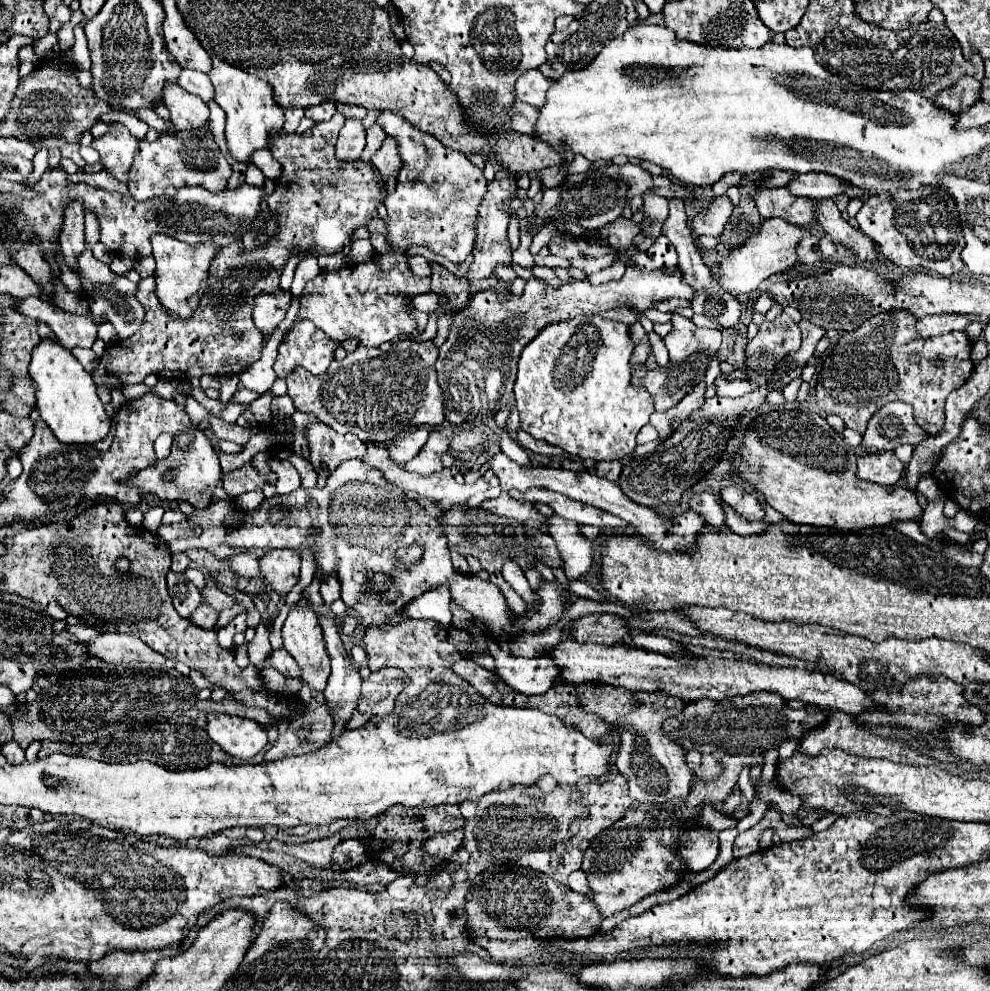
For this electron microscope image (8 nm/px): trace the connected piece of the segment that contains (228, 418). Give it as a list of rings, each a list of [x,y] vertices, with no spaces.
[[[226,403],[226,407],[222,407],[220,411],[220,419],[226,421],[226,423],[236,423],[236,419],[240,417],[242,409],[238,409],[238,403]]]

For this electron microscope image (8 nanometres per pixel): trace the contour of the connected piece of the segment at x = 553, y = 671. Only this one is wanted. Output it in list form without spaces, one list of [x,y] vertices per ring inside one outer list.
[[[506,645],[490,647],[490,655],[494,657],[494,667],[502,681],[524,695],[546,693],[562,671],[548,655],[536,655],[532,659],[514,657]]]

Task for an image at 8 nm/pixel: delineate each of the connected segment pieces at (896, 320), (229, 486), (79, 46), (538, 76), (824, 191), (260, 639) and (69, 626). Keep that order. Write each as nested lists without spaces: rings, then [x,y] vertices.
[[[888,311],[844,333],[822,361],[816,379],[818,407],[840,415],[848,429],[862,435],[870,417],[882,405],[904,401],[914,407],[914,421],[928,435],[938,435],[944,427],[944,401],[948,393],[962,387],[972,375],[972,341],[966,331],[922,339],[916,333],[916,321],[908,311]]]
[[[246,463],[242,465],[240,469],[234,469],[230,473],[226,473],[222,477],[222,487],[226,489],[226,493],[230,495],[230,499],[236,499],[248,491],[254,491],[254,489],[262,489],[266,483],[276,483],[276,473],[258,473],[256,467],[252,463]]]
[[[82,23],[74,27],[74,35],[76,35],[76,41],[72,45],[72,55],[74,55],[76,67],[88,71],[90,69],[90,53],[88,53],[88,47],[86,47],[86,37],[84,37],[84,31],[82,31]]]
[[[538,69],[526,71],[516,81],[516,99],[540,107],[544,103],[548,87],[550,87],[550,79],[546,79]]]
[[[796,173],[788,181],[786,189],[796,197],[828,199],[828,197],[836,197],[838,193],[852,191],[854,187],[846,187],[846,183],[838,183],[836,179],[830,179],[830,175],[822,175],[822,173]]]
[[[260,623],[256,629],[254,641],[248,645],[248,659],[250,659],[250,663],[256,663],[256,667],[262,667],[264,659],[270,653],[272,653],[272,647],[270,647],[270,639],[268,639],[268,629]]]
[[[72,615],[64,619],[66,621],[66,631],[72,635],[72,639],[76,641],[86,641],[86,639],[92,639],[94,635],[100,635],[94,627],[88,627],[84,623],[80,623],[78,619],[74,619]]]

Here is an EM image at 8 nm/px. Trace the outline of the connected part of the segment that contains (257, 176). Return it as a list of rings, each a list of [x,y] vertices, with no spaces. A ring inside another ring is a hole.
[[[248,164],[245,182],[255,187],[264,187],[265,177],[262,172],[253,164]]]

